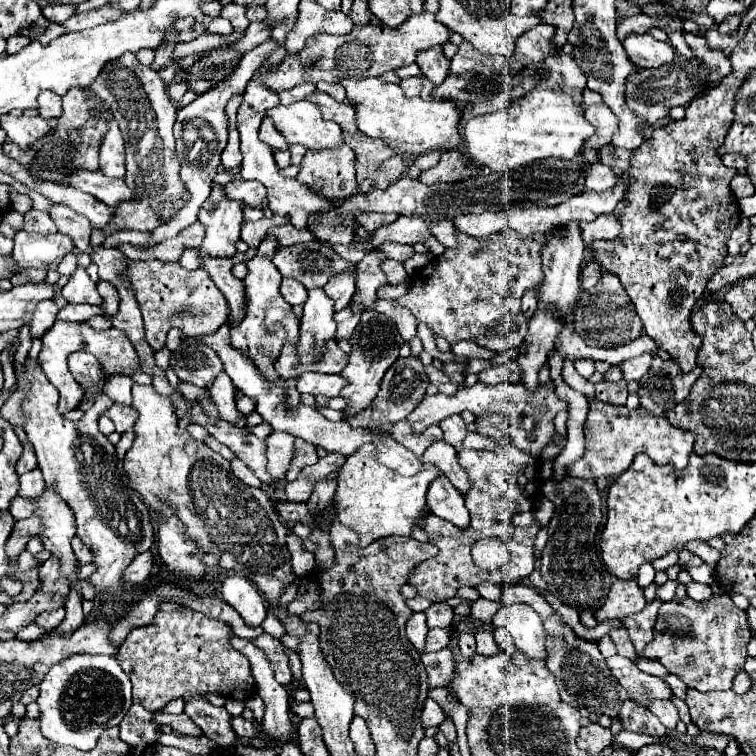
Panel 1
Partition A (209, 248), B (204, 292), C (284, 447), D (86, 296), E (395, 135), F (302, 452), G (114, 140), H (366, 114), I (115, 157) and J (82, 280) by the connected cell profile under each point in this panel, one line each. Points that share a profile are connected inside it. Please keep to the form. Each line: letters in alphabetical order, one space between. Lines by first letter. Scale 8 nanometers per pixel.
A
B
C
D J
E H
F
G I

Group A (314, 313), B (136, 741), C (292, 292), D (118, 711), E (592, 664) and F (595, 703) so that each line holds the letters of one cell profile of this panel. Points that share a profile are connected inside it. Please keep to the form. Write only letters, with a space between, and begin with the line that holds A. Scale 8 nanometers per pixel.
A
B
C
D
E F

